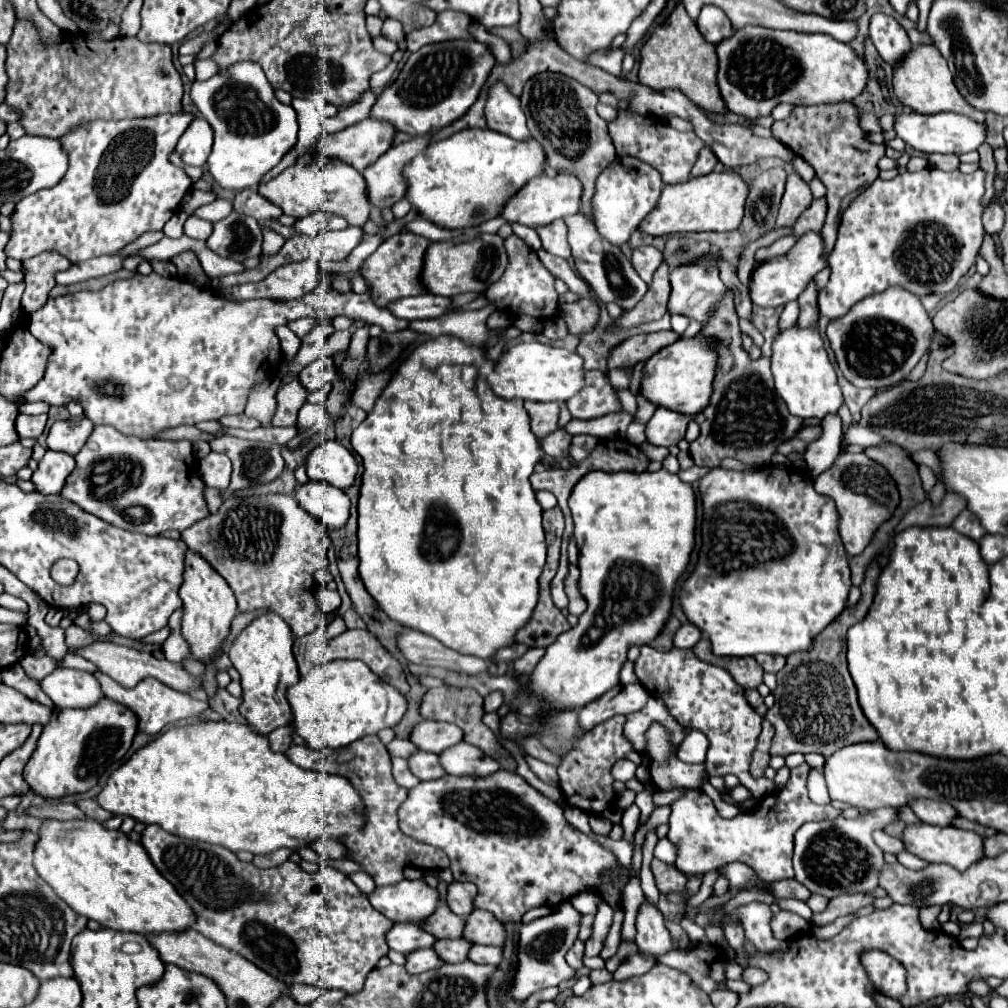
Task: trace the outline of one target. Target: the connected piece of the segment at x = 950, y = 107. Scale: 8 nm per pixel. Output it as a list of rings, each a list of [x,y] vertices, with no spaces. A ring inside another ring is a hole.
[[[932,45],[912,47],[910,55],[906,55],[906,59],[898,65],[898,69],[894,69],[894,93],[898,95],[898,99],[904,105],[908,105],[910,109],[914,109],[916,113],[922,113],[922,115],[952,111],[952,113],[966,115],[978,123],[986,121],[986,113],[970,107],[964,101],[964,97],[958,93],[956,85],[952,83],[952,75],[950,75],[950,69],[946,67],[946,61],[938,53],[938,49]]]

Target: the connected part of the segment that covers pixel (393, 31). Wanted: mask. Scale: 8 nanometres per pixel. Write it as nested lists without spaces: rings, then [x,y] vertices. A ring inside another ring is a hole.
[[[386,19],[384,27],[382,27],[382,37],[392,39],[392,41],[402,41],[404,39],[404,31],[402,31],[402,23],[396,19]]]

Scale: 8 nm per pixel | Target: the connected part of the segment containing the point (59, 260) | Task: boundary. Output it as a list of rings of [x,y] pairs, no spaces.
[[[44,251],[42,255],[26,259],[24,267],[28,269],[28,273],[26,273],[26,291],[22,295],[22,309],[24,315],[30,315],[46,303],[48,293],[56,285],[54,273],[70,269],[72,263],[66,257],[58,255],[56,251]]]

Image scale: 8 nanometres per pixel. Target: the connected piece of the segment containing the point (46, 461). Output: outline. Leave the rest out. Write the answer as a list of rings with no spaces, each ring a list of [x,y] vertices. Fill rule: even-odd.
[[[48,449],[38,463],[38,469],[32,473],[30,481],[34,483],[34,491],[42,495],[60,495],[64,481],[74,471],[74,467],[74,457]]]

